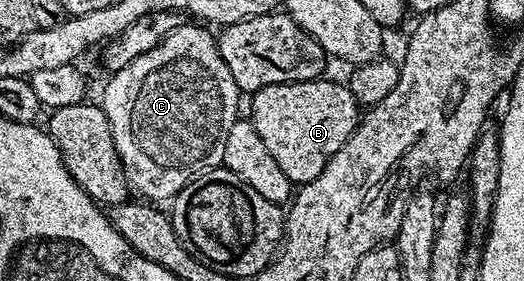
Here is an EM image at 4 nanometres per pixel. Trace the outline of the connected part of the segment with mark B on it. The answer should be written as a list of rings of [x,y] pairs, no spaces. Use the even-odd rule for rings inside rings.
[[[327,78],[295,84],[265,84],[253,93],[248,119],[260,141],[294,186],[312,182],[324,166],[348,142],[360,119],[360,105],[345,83],[333,84]]]

